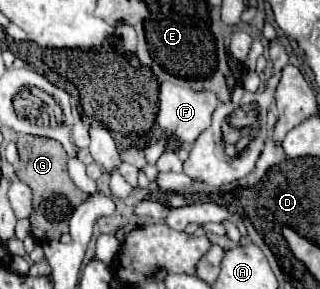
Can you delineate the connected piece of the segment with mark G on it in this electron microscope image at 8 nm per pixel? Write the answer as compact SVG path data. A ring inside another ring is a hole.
M21 135L17 141L19 149L19 169L17 177L27 183L33 191L33 213L29 217L31 221L31 233L39 243L59 239L63 233L69 231L69 217L75 207L79 207L87 195L75 187L75 183L67 175L67 153L61 143L47 139L47 137L35 137L35 135Z

